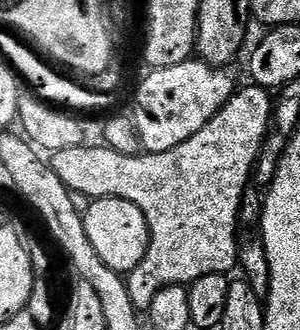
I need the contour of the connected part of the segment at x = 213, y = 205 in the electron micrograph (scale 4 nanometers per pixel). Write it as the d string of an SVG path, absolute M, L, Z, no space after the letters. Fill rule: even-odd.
M240 86L236 90L235 96L220 109L217 117L213 117L213 121L209 121L209 125L205 125L205 129L201 129L201 133L197 133L193 137L189 137L189 141L177 145L177 149L169 149L165 153L136 153L126 155L125 153L117 153L112 147L106 145L98 145L99 147L84 145L77 149L61 149L50 156L49 166L57 173L57 177L61 177L61 181L65 181L65 185L76 196L82 197L84 195L84 200L87 201L92 199L120 199L121 201L129 201L133 205L137 205L137 209L141 209L141 213L145 213L145 221L151 234L151 244L147 246L147 256L131 270L125 279L127 288L129 289L129 297L133 297L133 305L135 307L146 309L149 305L153 305L153 297L157 297L157 293L161 293L161 289L165 289L169 285L189 285L206 275L227 275L231 273L231 270L236 270L241 246L239 210L243 204L243 194L245 193L247 184L251 182L251 174L255 171L255 162L259 160L259 154L263 148L263 143L267 139L267 133L273 126L272 92L266 87L246 86Z

